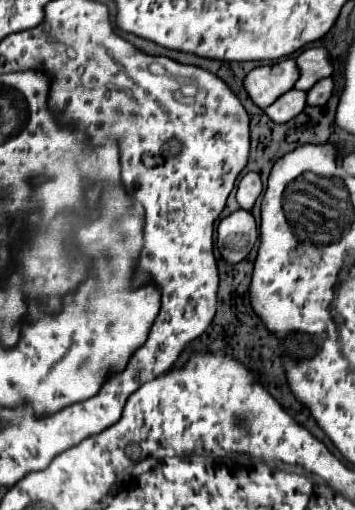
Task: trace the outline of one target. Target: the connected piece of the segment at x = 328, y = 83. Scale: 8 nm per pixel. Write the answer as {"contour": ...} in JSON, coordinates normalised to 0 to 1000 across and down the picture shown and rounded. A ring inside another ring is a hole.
{"contour":[[[915,151],[865,178],[865,206],[915,206],[938,182],[938,155]]]}

